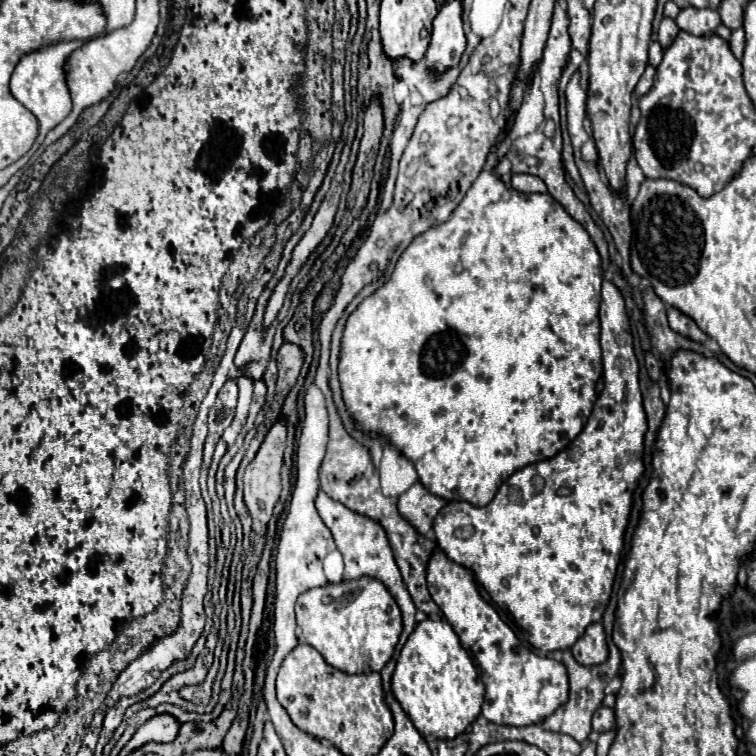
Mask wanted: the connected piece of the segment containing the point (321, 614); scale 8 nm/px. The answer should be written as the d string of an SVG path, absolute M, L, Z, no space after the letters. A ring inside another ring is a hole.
M368 576L304 592L296 600L296 620L304 640L316 648L332 668L346 674L380 672L392 658L402 632L398 604L380 580ZM324 596L330 596L332 602L324 604Z

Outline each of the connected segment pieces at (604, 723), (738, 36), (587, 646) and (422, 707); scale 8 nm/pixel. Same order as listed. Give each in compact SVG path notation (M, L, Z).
M600 706L592 718L592 730L594 732L606 732L612 728L614 728L614 712L606 706Z
M742 28L732 30L732 36L730 36L730 46L732 46L734 56L740 60L742 50L744 50L744 30L742 30Z
M600 622L590 624L584 632L584 636L572 646L572 654L576 656L576 662L584 666L602 664L608 658L608 644L604 636L604 628Z
M422 620L408 636L392 674L392 692L422 736L452 740L480 714L484 684L446 620Z

